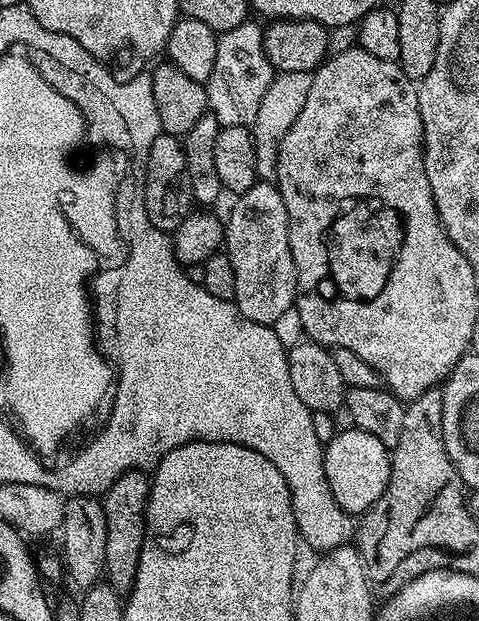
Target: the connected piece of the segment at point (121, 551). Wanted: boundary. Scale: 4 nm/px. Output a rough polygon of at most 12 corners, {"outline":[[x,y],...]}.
{"outline":[[122,474],[103,494],[103,579],[127,594],[138,574],[150,476]]}

